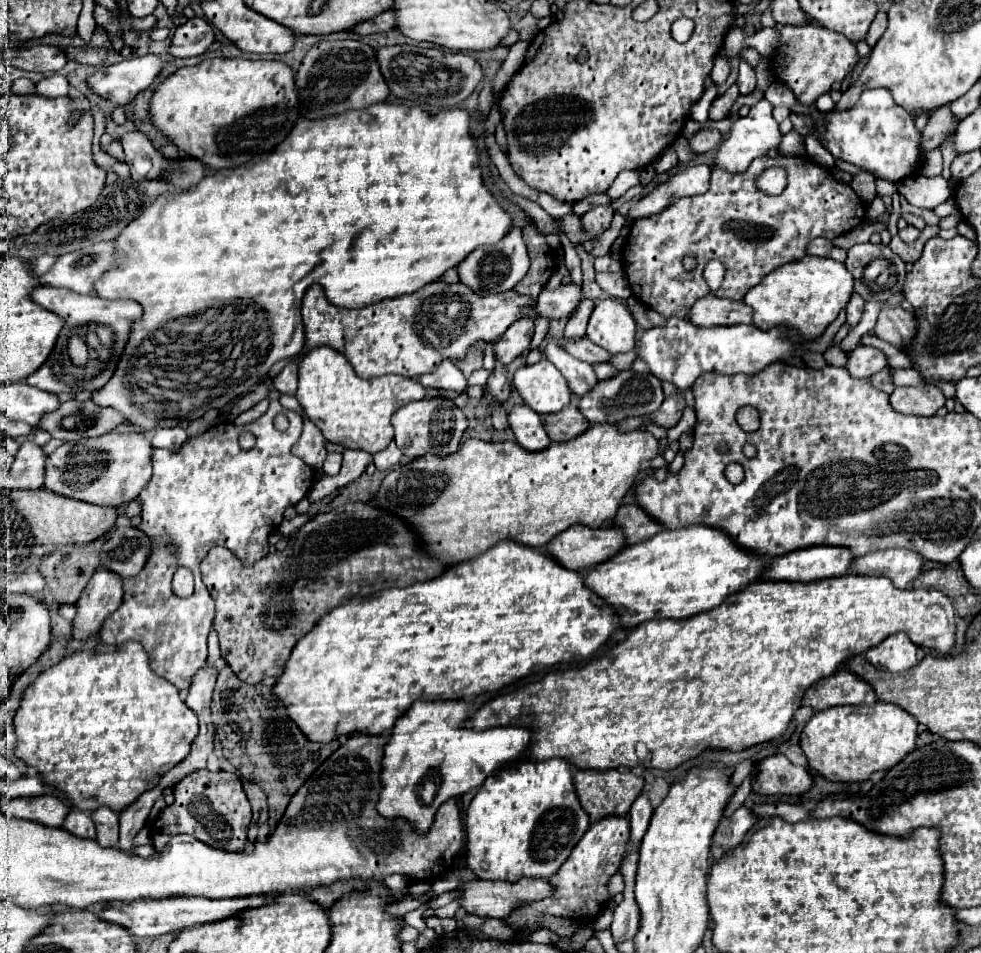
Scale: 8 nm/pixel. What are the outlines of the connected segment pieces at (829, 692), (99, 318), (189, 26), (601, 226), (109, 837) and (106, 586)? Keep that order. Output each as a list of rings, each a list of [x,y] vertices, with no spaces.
[[[840,670],[834,676],[816,682],[804,698],[804,706],[812,706],[814,710],[824,710],[840,704],[872,706],[878,704],[878,696],[866,680],[858,678],[854,672],[850,674],[850,670]]]
[[[38,286],[34,292],[32,292],[32,300],[38,302],[40,306],[44,306],[46,310],[58,314],[60,318],[66,320],[66,326],[82,326],[82,324],[90,324],[90,322],[96,322],[96,324],[106,324],[112,328],[114,332],[113,354],[110,364],[117,359],[119,360],[128,338],[130,338],[130,330],[136,322],[140,322],[142,318],[142,306],[134,300],[102,300],[98,296],[84,296],[84,294],[76,294],[74,290],[68,290],[68,288],[50,288],[50,286]]]
[[[190,18],[186,24],[178,26],[172,38],[170,54],[176,58],[188,58],[188,56],[200,56],[204,54],[210,44],[214,42],[214,28],[206,18]]]
[[[594,206],[582,216],[582,224],[590,236],[598,236],[610,226],[612,216],[614,216],[614,210],[610,206]]]
[[[100,806],[98,810],[90,812],[94,824],[96,824],[96,838],[102,842],[102,846],[116,846],[118,844],[118,814],[114,810],[108,810],[106,806]]]
[[[98,566],[92,574],[86,590],[76,602],[78,614],[74,618],[72,636],[86,640],[96,634],[104,620],[114,614],[124,600],[124,580],[116,572]]]

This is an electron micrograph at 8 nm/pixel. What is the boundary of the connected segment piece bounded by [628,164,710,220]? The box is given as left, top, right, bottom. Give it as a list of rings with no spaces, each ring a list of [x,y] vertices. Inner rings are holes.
[[[698,164],[690,166],[678,174],[674,174],[670,180],[664,184],[656,186],[650,194],[640,198],[630,206],[628,218],[638,220],[638,218],[648,218],[654,214],[660,214],[664,208],[674,204],[680,198],[686,196],[698,196],[704,194],[710,186],[710,166]]]

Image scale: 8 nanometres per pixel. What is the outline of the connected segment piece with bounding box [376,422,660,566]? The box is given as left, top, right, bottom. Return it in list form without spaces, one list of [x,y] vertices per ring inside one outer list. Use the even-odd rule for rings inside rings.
[[[590,424],[588,430],[568,442],[552,442],[548,448],[530,452],[516,442],[484,442],[468,438],[456,454],[434,456],[426,454],[406,466],[394,468],[382,482],[376,504],[406,518],[426,544],[428,552],[444,564],[470,560],[502,540],[518,540],[534,548],[544,548],[546,542],[568,530],[572,524],[602,528],[610,524],[620,508],[622,498],[634,486],[644,460],[658,454],[658,440],[652,432],[636,428],[620,432],[616,424]]]

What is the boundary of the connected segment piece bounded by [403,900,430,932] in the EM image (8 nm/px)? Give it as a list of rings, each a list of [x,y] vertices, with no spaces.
[[[429,901],[422,903],[417,909],[406,913],[403,917],[408,925],[418,929],[420,932],[423,932],[427,928],[422,915],[429,908]]]

